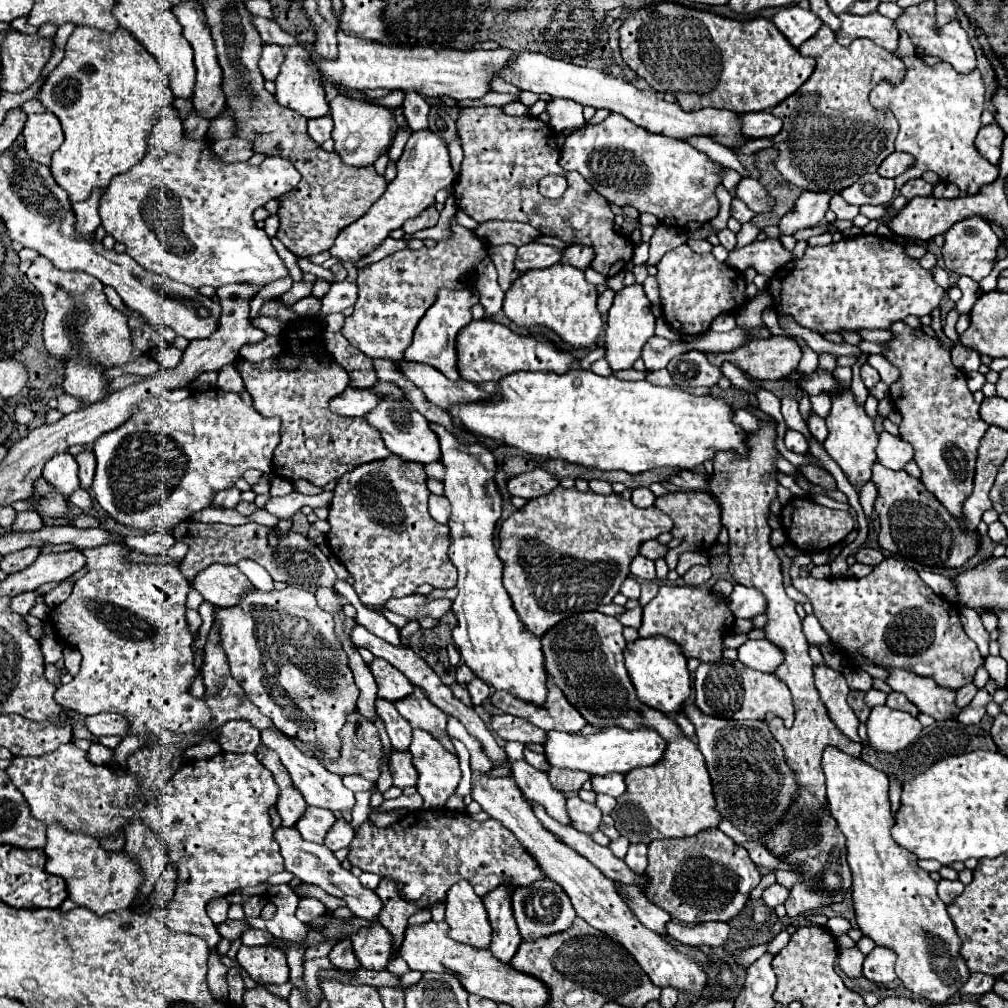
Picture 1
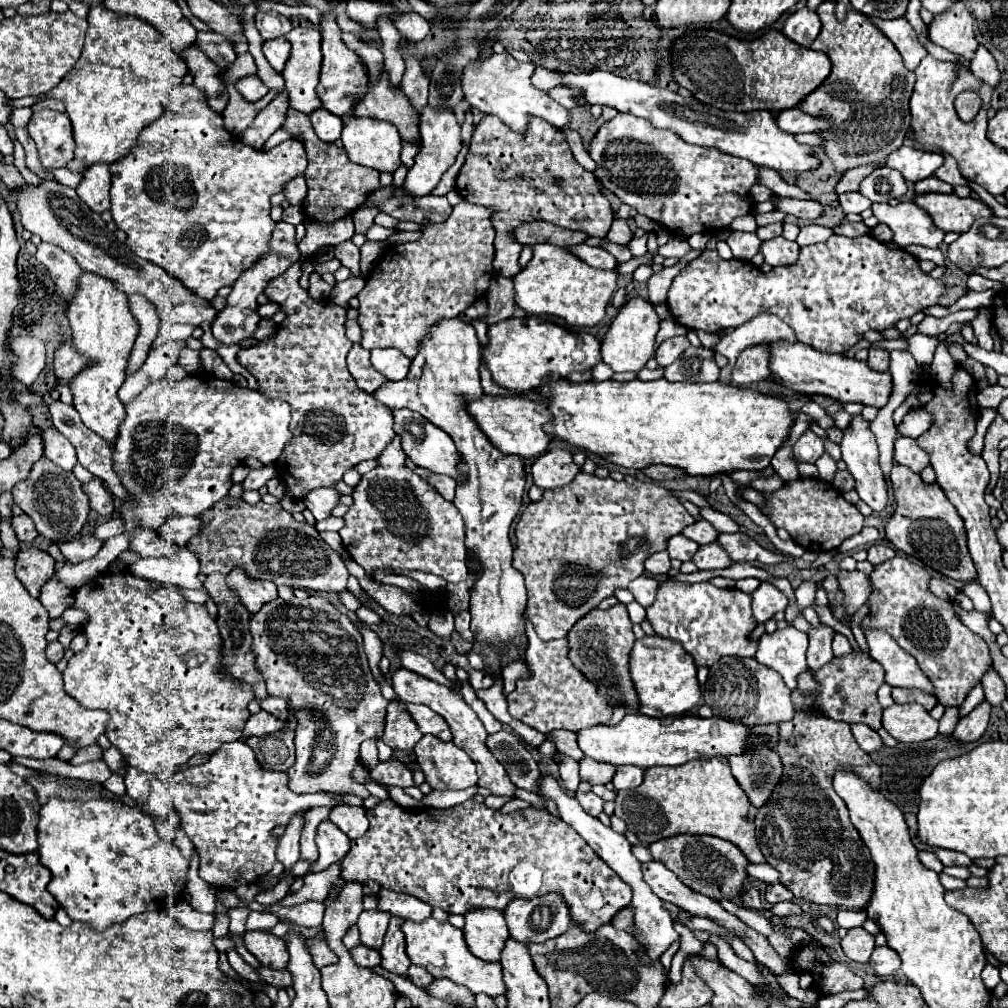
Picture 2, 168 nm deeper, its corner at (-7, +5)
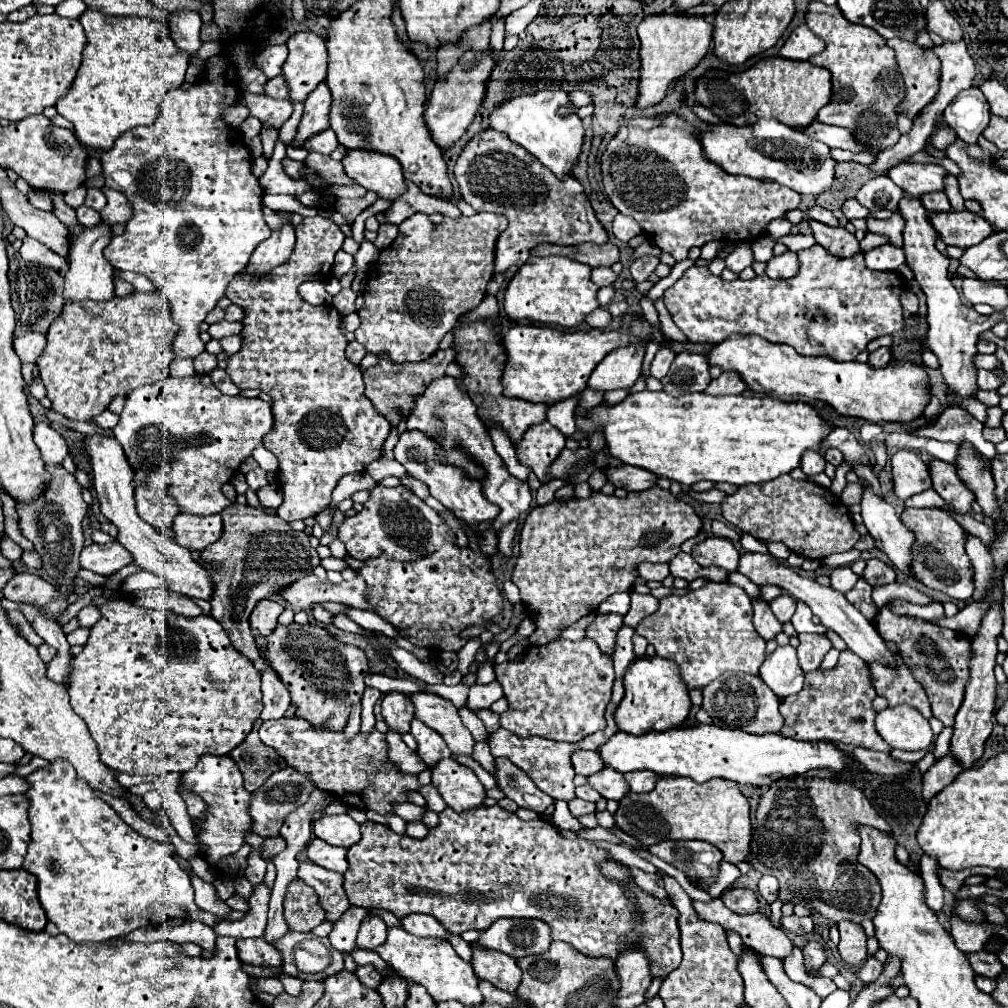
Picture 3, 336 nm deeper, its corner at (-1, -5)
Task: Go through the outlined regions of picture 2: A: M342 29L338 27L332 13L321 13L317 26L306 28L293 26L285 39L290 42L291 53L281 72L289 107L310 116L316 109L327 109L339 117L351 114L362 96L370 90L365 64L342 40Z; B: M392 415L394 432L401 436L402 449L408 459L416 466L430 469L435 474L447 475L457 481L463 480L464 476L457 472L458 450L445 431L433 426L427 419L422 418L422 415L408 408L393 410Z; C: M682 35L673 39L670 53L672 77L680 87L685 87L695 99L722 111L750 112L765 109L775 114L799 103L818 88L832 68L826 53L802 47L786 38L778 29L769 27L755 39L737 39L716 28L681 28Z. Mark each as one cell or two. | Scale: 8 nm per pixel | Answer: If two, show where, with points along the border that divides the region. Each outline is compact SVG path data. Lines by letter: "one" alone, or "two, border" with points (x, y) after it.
A: two, border (317, 26), (320, 33), (322, 59), (315, 91), (322, 107)
B: one
C: one

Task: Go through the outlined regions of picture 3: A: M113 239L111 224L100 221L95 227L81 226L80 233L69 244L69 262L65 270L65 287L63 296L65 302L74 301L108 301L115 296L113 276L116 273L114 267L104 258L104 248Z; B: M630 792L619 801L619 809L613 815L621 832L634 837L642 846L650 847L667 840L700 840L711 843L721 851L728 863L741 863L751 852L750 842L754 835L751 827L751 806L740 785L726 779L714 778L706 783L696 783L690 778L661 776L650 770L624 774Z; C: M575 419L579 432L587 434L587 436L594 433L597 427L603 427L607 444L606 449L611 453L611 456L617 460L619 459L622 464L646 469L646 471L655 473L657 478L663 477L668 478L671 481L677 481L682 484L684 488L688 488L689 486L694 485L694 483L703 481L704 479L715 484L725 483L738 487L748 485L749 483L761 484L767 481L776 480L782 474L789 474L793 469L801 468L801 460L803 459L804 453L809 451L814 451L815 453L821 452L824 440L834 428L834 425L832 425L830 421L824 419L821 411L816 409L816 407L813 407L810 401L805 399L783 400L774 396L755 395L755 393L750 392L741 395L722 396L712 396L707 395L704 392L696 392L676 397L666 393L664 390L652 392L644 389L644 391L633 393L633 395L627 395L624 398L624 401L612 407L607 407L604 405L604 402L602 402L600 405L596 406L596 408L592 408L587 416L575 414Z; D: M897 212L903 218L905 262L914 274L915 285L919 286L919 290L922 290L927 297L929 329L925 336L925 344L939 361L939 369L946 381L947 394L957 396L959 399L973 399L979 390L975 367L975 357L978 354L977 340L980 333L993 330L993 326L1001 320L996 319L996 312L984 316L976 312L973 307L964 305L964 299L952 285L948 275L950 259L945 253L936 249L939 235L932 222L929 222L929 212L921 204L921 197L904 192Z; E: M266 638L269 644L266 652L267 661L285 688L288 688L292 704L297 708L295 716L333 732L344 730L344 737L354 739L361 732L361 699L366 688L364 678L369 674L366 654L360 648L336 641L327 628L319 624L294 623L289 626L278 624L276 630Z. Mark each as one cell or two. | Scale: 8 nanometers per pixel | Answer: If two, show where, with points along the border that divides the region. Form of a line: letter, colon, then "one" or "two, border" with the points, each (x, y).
A: one
B: two, border (661, 776), (651, 790), (643, 793), (630, 792)
C: one
D: one
E: two, border (360, 702), (355, 702), (350, 707), (344, 729)

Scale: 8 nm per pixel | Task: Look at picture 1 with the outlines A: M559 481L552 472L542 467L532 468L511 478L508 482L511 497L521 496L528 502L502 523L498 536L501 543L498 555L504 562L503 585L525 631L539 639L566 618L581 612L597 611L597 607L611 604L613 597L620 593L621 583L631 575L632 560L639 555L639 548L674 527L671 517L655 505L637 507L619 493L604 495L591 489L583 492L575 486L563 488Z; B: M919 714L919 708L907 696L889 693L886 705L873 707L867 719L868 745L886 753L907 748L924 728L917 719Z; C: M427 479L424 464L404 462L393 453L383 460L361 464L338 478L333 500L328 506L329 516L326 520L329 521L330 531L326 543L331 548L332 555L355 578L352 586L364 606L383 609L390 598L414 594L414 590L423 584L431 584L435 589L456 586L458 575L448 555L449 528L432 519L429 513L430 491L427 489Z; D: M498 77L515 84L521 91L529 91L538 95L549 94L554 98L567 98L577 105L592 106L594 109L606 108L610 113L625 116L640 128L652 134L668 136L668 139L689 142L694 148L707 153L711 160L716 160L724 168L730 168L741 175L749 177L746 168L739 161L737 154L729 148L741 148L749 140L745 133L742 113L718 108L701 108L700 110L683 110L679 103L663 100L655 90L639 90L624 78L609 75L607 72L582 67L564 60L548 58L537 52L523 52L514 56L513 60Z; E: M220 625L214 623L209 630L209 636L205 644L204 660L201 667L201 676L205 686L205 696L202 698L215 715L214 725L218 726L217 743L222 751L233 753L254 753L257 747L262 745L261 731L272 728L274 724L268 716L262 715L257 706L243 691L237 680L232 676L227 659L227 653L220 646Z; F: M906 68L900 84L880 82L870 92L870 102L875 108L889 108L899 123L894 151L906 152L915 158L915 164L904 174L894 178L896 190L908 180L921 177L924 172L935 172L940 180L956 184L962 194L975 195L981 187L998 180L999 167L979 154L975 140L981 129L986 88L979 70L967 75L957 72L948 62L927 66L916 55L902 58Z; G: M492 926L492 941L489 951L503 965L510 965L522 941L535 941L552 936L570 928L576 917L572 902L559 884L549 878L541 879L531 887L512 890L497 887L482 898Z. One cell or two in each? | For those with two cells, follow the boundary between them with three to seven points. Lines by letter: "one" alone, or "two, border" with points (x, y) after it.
A: two, border (558, 485), (546, 494), (532, 497), (528, 501)
B: two, border (885, 705), (895, 709), (903, 709), (916, 717)
C: one
D: two, border (685, 140), (693, 135), (705, 135), (728, 148)
E: two, border (218, 726), (230, 719), (248, 719), (260, 731)
F: one
G: two, border (513, 890), (509, 896), (511, 914), (522, 940)

